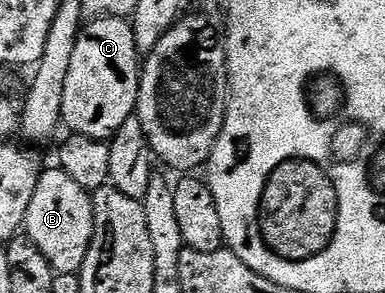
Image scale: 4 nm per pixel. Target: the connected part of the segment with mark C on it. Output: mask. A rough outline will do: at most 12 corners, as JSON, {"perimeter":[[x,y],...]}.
{"perimeter":[[91,19],[64,78],[61,123],[109,141],[135,115],[129,19]]}

